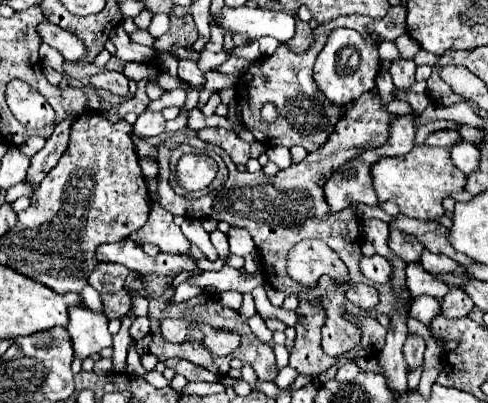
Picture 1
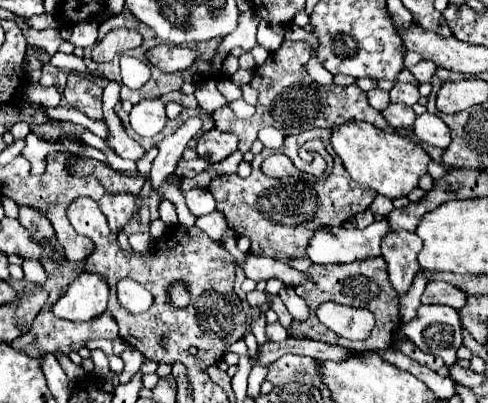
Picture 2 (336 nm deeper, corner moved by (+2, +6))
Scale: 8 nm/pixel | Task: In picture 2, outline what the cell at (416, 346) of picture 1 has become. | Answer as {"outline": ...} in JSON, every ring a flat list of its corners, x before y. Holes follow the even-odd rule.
{"outline":[[389,230,381,240,381,250,383,250,383,258,387,262,389,280,399,296,403,296,409,290,409,286,419,270,417,254,419,254,421,246,423,246,421,238,415,232]]}

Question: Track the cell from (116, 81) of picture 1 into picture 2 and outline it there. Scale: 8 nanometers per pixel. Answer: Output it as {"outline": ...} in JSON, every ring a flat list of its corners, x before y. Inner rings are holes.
{"outline":[[73,72,67,76,67,84,63,90,65,100,93,120,103,120,101,94,103,94,101,86,97,86,93,80]]}

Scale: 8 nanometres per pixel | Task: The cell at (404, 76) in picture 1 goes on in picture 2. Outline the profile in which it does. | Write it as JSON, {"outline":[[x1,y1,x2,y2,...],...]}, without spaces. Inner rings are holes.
{"outline":[[395,82,395,86,389,92,391,102,403,102,407,106,413,106,419,100,419,90,415,84,403,84,403,82]]}

